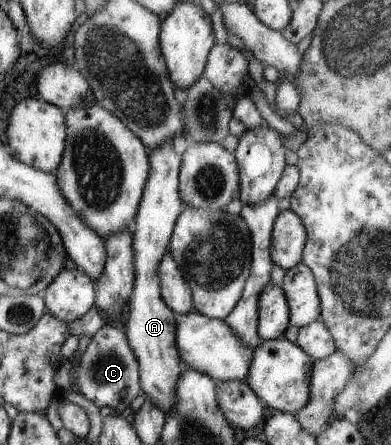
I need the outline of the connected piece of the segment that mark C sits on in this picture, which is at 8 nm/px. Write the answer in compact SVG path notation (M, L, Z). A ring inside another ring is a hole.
M108 322L99 327L99 331L95 331L85 352L73 360L74 364L79 361L74 385L78 385L79 393L102 411L122 415L130 407L131 401L141 393L138 361L129 347L127 335Z

